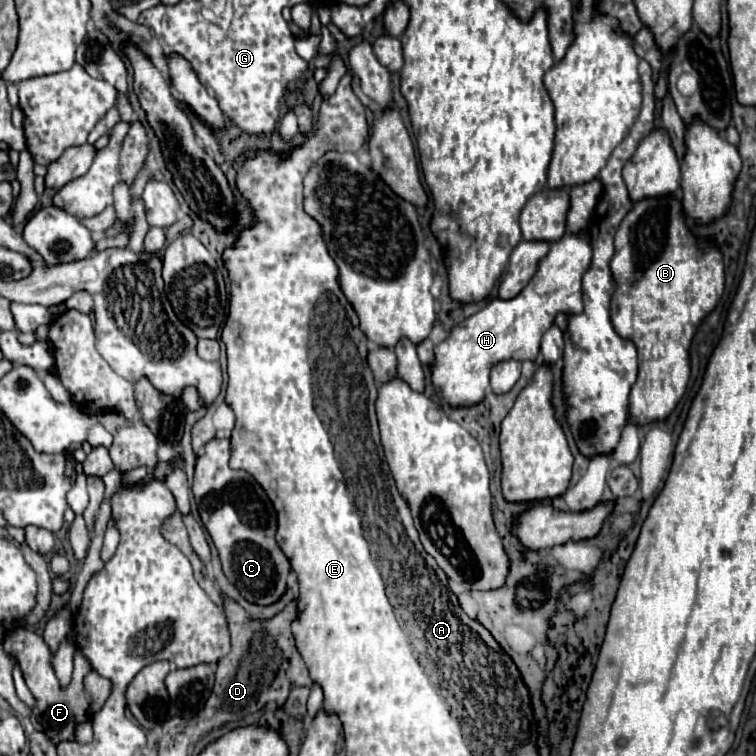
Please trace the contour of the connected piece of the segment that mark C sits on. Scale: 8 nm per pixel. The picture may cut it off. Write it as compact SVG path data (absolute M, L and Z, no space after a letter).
M220 438L210 440L206 444L204 456L200 456L196 462L192 492L194 492L198 510L200 510L200 518L220 554L220 562L222 562L222 570L226 578L240 590L244 600L252 604L260 604L260 606L270 606L284 596L286 578L290 574L290 562L274 538L276 536L276 512L274 512L270 498L262 490L262 486L248 472L232 470L228 466L228 460L230 460L230 440L220 440Z

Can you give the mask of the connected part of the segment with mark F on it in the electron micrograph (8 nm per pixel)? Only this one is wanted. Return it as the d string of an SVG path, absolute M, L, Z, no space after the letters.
M16 628L14 632L10 632L4 638L4 650L10 656L16 656L16 660L20 660L24 680L36 698L36 706L32 708L32 714L30 714L32 726L38 732L44 732L50 738L50 742L54 742L54 746L58 746L58 742L74 742L76 740L76 734L74 734L76 726L82 722L88 722L90 714L92 714L90 704L86 704L86 700L82 696L82 688L84 688L82 680L90 672L88 660L80 652L76 652L76 670L72 674L70 684L66 688L62 688L52 666L50 666L52 652L40 634L28 630L28 628Z

